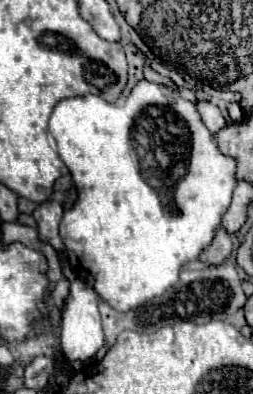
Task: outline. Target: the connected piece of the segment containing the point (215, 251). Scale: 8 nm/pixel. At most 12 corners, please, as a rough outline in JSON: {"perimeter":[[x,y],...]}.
{"perimeter":[[220,226],[200,260],[222,264],[232,252],[232,240]]}

